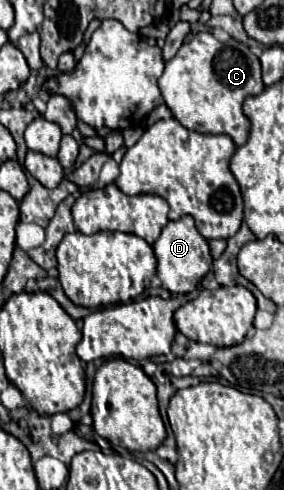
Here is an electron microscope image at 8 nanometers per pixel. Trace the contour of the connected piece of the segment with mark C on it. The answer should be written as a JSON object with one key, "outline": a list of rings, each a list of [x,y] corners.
{"outline":[[[199,32],[191,42],[185,42],[165,64],[159,78],[165,104],[185,128],[201,134],[227,134],[237,146],[243,146],[249,138],[249,120],[241,110],[243,100],[261,94],[263,88],[259,58],[247,44],[233,38],[219,42],[211,32]]]}

